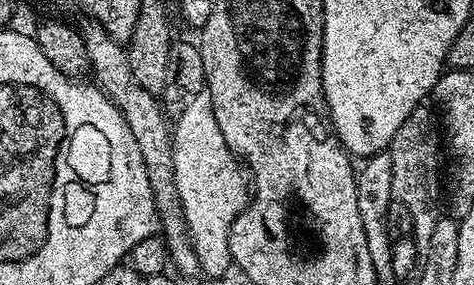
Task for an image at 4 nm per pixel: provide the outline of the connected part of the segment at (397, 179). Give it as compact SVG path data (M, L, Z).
M423 104L415 108L396 128L396 136L392 136L388 152L392 156L392 192L394 193L394 202L402 205L410 213L410 222L414 225L412 237L414 243L418 245L419 255L425 256L428 252L428 236L432 236L432 228L436 228L440 211L438 211L438 197L443 197L444 190L438 187L438 138L440 142L440 130L434 127L435 111L428 108L429 105Z

